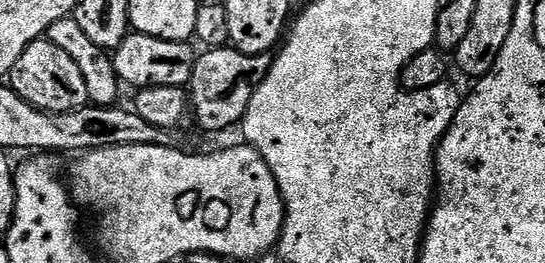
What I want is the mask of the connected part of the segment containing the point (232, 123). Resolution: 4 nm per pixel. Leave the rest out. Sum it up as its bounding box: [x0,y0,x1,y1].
[188,45,274,131]

